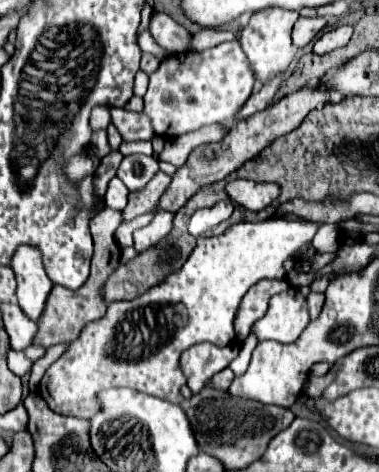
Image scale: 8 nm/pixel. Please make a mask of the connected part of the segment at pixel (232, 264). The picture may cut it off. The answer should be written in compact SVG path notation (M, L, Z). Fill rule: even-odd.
M269 218L265 222L241 222L229 226L223 234L211 238L197 238L197 246L191 252L185 266L165 278L165 282L149 288L135 300L111 302L107 314L95 322L89 322L79 338L69 342L69 348L55 360L39 382L39 394L49 408L63 416L91 418L97 412L97 394L107 388L127 386L145 394L153 394L167 402L181 404L181 386L185 376L179 370L179 356L187 348L199 342L213 342L217 346L229 346L235 340L233 322L245 292L263 278L285 278L283 262L293 258L303 244L309 244L319 230L315 222L287 222Z

